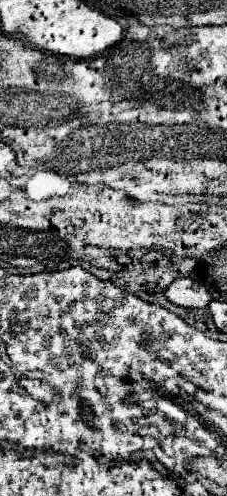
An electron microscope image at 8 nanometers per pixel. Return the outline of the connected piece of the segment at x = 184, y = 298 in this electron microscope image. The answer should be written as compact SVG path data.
M179 277L175 279L169 289L165 291L165 297L179 305L179 307L187 307L187 309L199 309L199 307L207 307L211 301L211 293L207 291L205 285L201 285L199 281L193 281L191 277Z

